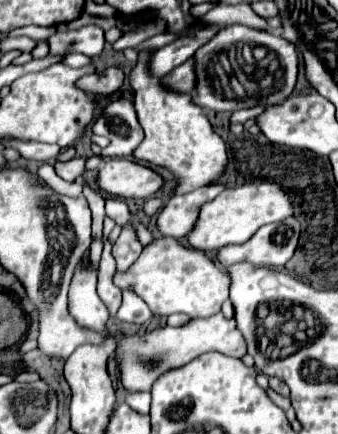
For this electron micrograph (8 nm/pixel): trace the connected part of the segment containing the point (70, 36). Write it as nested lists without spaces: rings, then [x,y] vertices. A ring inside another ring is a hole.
[[[84,26],[80,30],[66,30],[56,32],[52,38],[48,38],[50,54],[68,54],[68,52],[82,52],[88,56],[100,54],[104,48],[104,30],[100,26]]]

